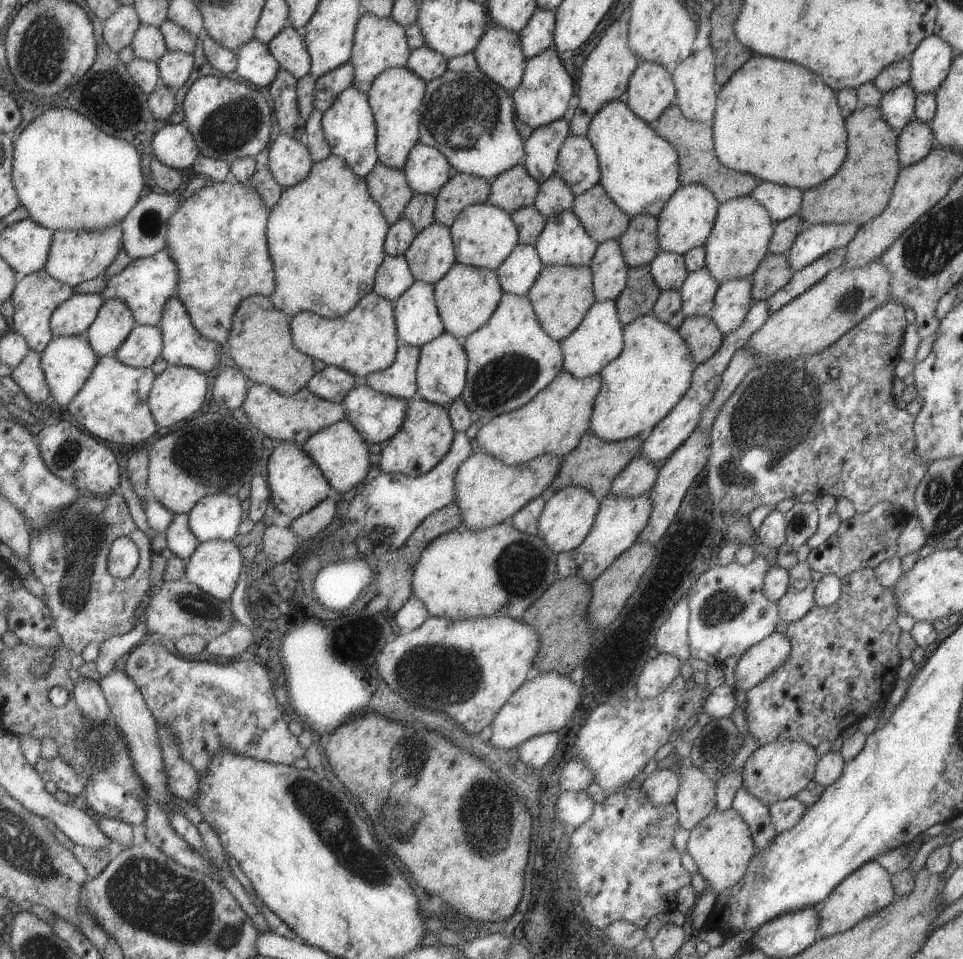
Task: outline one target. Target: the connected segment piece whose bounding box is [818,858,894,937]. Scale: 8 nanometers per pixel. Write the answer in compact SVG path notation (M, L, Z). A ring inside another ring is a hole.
M875 858L856 868L848 874L831 892L826 900L818 906L818 937L842 933L859 922L864 916L873 914L886 907L894 899L891 875L881 867Z

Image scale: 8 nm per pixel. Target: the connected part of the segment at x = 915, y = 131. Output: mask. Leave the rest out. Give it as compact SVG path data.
M915 118L898 132L896 149L901 166L915 164L921 160L935 145L932 130L927 123Z

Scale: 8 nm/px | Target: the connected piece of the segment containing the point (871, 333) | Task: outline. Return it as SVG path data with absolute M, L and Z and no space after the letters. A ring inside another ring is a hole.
M895 301L886 302L884 305L872 310L864 319L861 319L853 328L845 331L833 344L826 346L822 351L803 355L791 360L773 362L759 362L745 374L743 380L739 381L738 387L725 399L725 402L718 408L708 435L710 438L710 449L708 461L706 462L709 500L712 502L713 512L721 515L737 512L741 517L748 518L749 513L757 506L775 507L777 502L783 498L799 496L802 492L815 492L817 495L831 495L836 499L843 496L854 506L855 513L867 512L877 502L894 504L900 509L914 514L915 501L913 491L923 478L926 471L926 464L916 455L915 437L912 431L914 417L905 409L895 407L895 398L891 393L893 386L893 368L899 361L897 347L901 342L903 329L907 326L903 316L904 306Z

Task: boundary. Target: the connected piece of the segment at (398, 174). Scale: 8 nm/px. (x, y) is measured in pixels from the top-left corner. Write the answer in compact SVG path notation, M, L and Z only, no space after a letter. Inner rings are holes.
M377 161L365 178L368 193L379 205L387 224L402 216L403 209L414 192L407 184L402 169L388 167Z

